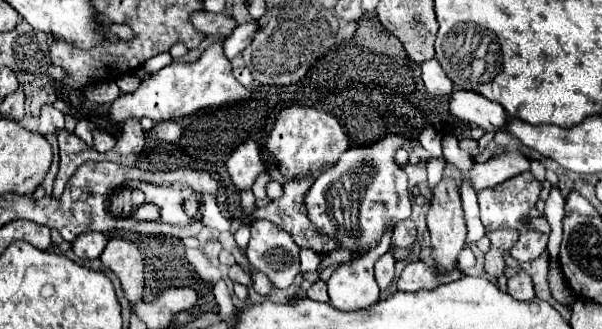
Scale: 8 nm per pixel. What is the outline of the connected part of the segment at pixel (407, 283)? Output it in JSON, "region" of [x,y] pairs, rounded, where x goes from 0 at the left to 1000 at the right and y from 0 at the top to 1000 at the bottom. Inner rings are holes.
{"region":[[[693,793],[693,799],[679,799],[673,805],[673,818],[666,824],[663,848],[659,848],[659,878],[663,884],[696,884],[696,878],[723,878],[733,860],[749,860],[756,848],[766,842],[766,824],[756,818],[749,836],[743,830],[739,842],[723,842],[723,824],[716,818],[716,805]]]}

